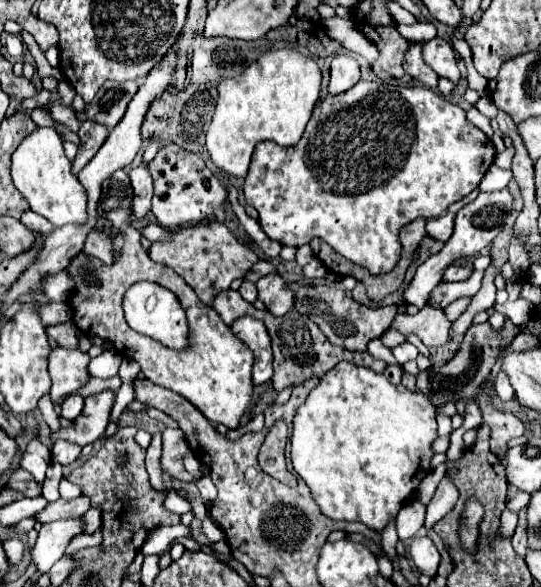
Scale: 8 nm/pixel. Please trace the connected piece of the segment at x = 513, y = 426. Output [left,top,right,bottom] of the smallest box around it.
[479,393,525,457]

